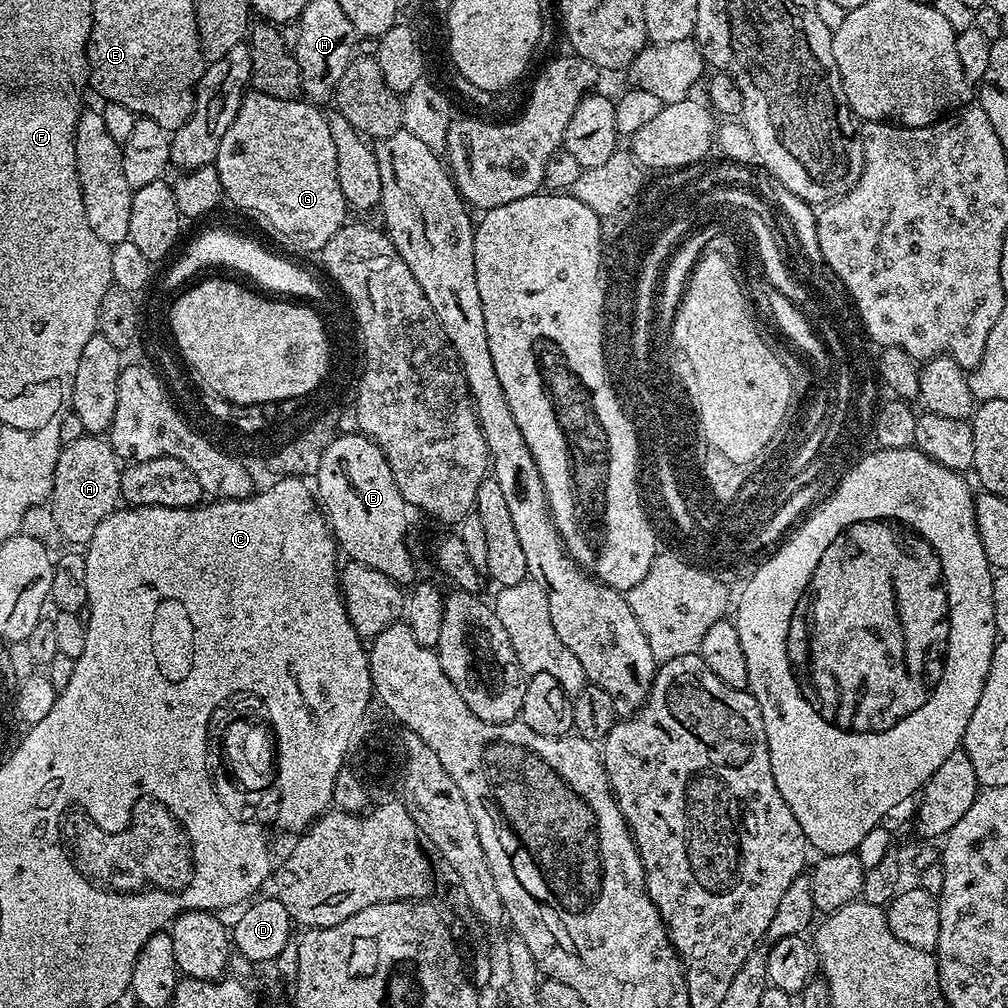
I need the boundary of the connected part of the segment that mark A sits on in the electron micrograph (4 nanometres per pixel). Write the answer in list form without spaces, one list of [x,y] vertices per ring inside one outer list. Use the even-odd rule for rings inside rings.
[[[85,434],[84,436],[78,438],[77,441],[70,442],[69,444],[63,445],[60,450],[60,457],[56,463],[56,469],[52,475],[52,495],[50,497],[50,507],[52,513],[54,514],[54,522],[58,522],[58,530],[60,531],[61,537],[65,541],[69,540],[69,545],[72,546],[84,546],[87,545],[88,541],[92,539],[94,530],[97,526],[106,519],[111,512],[117,511],[118,505],[121,503],[122,497],[120,495],[120,474],[122,471],[122,461],[119,456],[117,456],[116,451],[113,450],[111,444],[108,443],[107,439],[100,434]]]

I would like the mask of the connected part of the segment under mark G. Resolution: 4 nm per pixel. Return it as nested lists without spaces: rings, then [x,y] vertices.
[[[249,91],[240,103],[234,122],[230,122],[230,130],[222,134],[222,146],[218,146],[214,166],[222,178],[227,203],[261,216],[296,252],[320,253],[322,246],[349,219],[350,209],[346,198],[342,198],[342,186],[338,186],[338,158],[334,154],[328,117],[307,99],[283,100]]]

